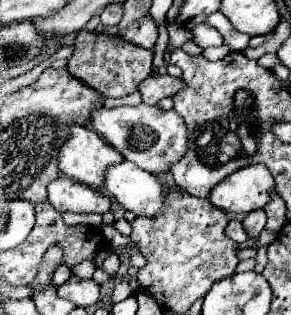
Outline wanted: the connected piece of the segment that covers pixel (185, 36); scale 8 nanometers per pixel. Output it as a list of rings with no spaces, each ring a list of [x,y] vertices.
[[[168,25],[167,31],[169,34],[167,51],[172,52],[177,48],[182,47],[186,41],[192,40],[192,33],[184,27],[176,27],[175,25]]]

